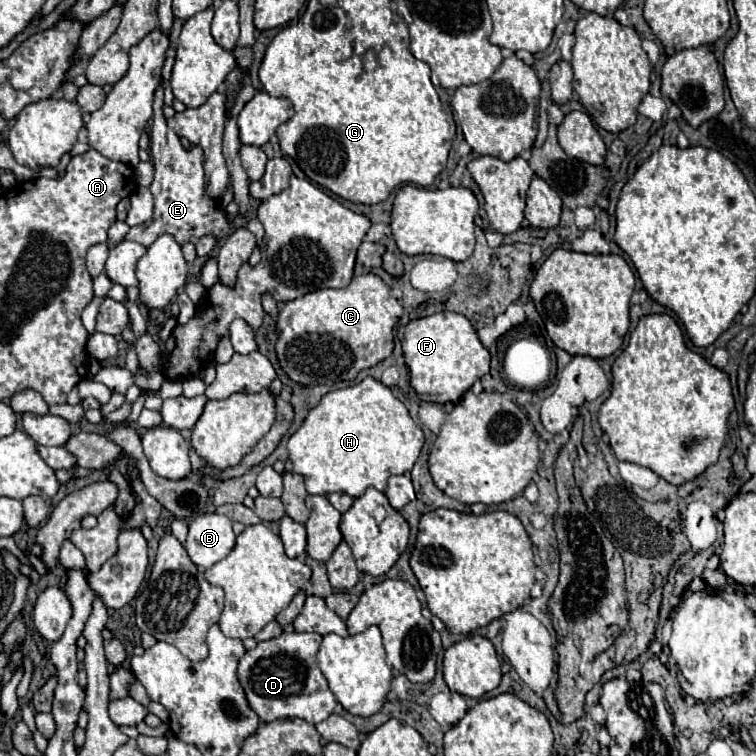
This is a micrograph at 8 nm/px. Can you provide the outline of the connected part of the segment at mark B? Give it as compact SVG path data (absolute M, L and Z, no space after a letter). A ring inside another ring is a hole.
M205 513L189 523L185 549L197 567L211 567L235 547L235 533L225 515Z

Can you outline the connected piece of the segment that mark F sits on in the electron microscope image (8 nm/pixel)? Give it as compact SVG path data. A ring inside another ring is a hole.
M451 311L435 313L423 319L415 319L405 327L399 327L397 337L403 347L403 357L409 369L411 385L427 401L457 403L465 391L471 389L475 379L490 372L491 355L481 345L477 331L467 317Z

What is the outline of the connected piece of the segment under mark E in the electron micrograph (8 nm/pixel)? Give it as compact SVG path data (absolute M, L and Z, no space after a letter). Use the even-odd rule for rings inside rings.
M163 85L157 87L153 99L153 125L151 125L149 153L155 165L155 179L151 183L151 193L155 197L155 215L149 223L131 227L125 239L149 247L163 233L173 235L181 245L197 243L203 235L215 235L217 239L225 237L231 231L231 227L227 223L227 217L223 215L221 201L207 197L203 189L205 187L203 151L197 145L193 145L191 151L185 151L181 147L179 137L173 133L173 129L167 127L167 119L163 115Z

